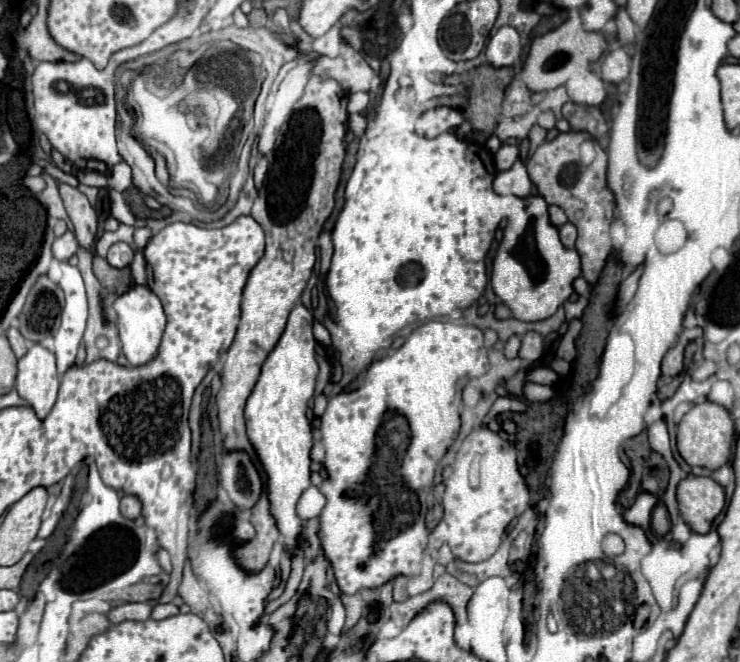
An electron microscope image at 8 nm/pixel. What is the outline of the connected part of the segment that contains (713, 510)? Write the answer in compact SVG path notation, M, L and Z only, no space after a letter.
M686 477L678 485L680 515L696 533L708 533L724 505L724 489L710 477Z

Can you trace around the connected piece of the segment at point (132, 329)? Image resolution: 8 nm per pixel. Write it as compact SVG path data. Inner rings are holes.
M134 285L130 291L116 297L114 311L116 311L116 317L118 317L122 351L128 357L130 365L148 363L156 355L164 327L166 327L166 315L164 315L160 299L146 285Z

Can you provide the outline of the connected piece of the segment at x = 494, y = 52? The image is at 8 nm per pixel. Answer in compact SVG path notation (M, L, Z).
M506 25L496 31L494 37L490 37L488 47L486 47L486 59L494 67L504 67L504 65L514 65L520 61L522 55L522 45L520 45L520 33Z

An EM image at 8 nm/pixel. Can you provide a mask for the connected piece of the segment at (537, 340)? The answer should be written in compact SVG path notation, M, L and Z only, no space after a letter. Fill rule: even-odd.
M528 331L524 337L522 337L522 347L520 347L520 359L528 361L528 363L534 363L542 357L544 353L544 343L542 343L542 335L534 333L534 331Z

